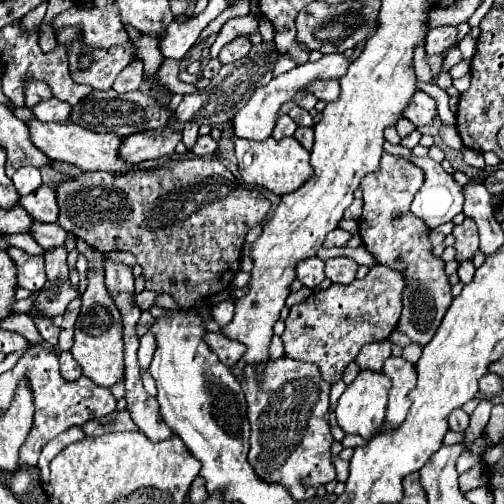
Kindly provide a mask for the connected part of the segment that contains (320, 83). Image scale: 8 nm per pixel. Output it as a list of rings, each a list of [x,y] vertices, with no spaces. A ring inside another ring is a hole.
[[[316,80],[314,84],[308,86],[308,92],[312,92],[316,98],[324,102],[332,102],[340,96],[340,86],[338,80]]]

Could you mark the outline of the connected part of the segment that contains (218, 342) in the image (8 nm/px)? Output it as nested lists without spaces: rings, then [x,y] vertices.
[[[210,332],[210,334],[206,336],[206,342],[208,342],[208,346],[218,354],[220,362],[226,364],[226,366],[238,364],[238,360],[242,360],[242,356],[244,356],[244,352],[246,352],[244,344],[240,344],[240,342],[236,342],[236,340],[228,340],[228,338],[222,336],[222,334]]]

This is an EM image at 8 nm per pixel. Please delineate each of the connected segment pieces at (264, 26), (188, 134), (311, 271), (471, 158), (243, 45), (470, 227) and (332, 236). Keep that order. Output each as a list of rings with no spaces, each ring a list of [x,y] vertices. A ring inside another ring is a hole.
[[[260,16],[258,29],[264,41],[274,43],[275,30],[270,20],[266,20],[266,16]]]
[[[186,124],[184,126],[184,144],[186,144],[188,150],[194,148],[196,138],[198,138],[198,126],[196,124]]]
[[[314,256],[308,260],[302,260],[296,266],[296,278],[306,286],[306,288],[316,288],[326,276],[324,276],[324,262]]]
[[[467,149],[463,153],[463,160],[464,162],[466,162],[466,164],[474,168],[477,168],[479,170],[480,169],[484,170],[486,167],[483,154],[481,152],[478,152],[472,149]]]
[[[236,36],[230,44],[226,44],[222,50],[220,50],[220,56],[218,60],[222,64],[230,64],[230,62],[236,62],[240,58],[244,58],[252,48],[252,42],[248,36]]]
[[[466,218],[462,224],[454,226],[452,236],[456,238],[454,248],[456,248],[456,260],[472,260],[474,254],[478,252],[478,232],[476,232],[476,222],[472,218]]]
[[[336,228],[336,230],[332,230],[332,232],[326,236],[326,240],[324,240],[324,248],[346,246],[350,238],[352,238],[352,234],[350,234],[350,232],[346,232],[346,230],[342,230],[342,228]]]

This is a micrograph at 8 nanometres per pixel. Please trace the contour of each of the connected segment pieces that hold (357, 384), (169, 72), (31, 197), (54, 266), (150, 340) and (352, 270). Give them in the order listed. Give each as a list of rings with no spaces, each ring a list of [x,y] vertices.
[[[362,370],[356,380],[346,388],[346,392],[340,396],[336,406],[336,420],[344,432],[360,434],[366,440],[372,438],[384,424],[386,408],[388,408],[388,392],[390,392],[390,380],[382,372]]]
[[[166,58],[155,73],[156,80],[166,86],[172,94],[186,95],[196,92],[196,85],[179,81],[179,66],[179,60]]]
[[[40,186],[36,192],[22,196],[20,206],[26,208],[26,212],[38,222],[56,222],[58,220],[56,190],[50,186]]]
[[[56,248],[56,250],[46,250],[44,260],[46,260],[46,276],[48,280],[68,280],[68,266],[66,266],[66,248]]]
[[[146,332],[142,338],[140,338],[140,348],[138,348],[138,362],[140,362],[140,368],[142,372],[148,370],[150,366],[150,360],[154,356],[154,350],[156,350],[156,340],[150,332]]]
[[[338,256],[338,258],[326,260],[326,276],[332,282],[348,285],[356,278],[356,272],[358,272],[358,264],[352,258]]]

